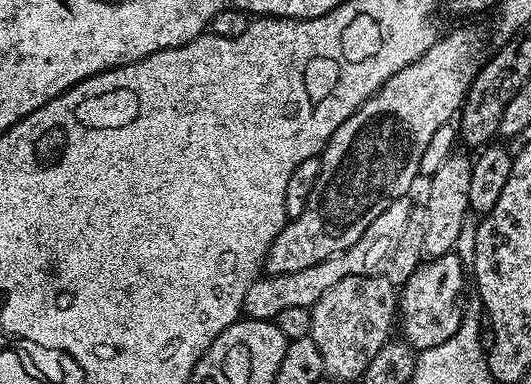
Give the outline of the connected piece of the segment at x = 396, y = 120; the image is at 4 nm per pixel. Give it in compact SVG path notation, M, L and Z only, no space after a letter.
M471 29L444 32L433 47L425 51L425 55L409 63L409 67L401 67L397 75L390 77L369 100L361 103L361 107L353 111L353 115L349 115L349 119L345 119L337 131L333 131L327 146L323 148L319 157L317 183L309 195L305 211L299 217L290 218L285 228L279 230L267 252L266 272L305 271L305 267L313 267L334 253L353 247L353 243L365 235L365 227L369 227L369 223L373 223L373 219L377 219L377 215L381 215L389 203L398 197L408 196L412 192L411 184L419 177L421 154L429 139L433 139L433 131L448 124L462 110L467 89L480 68L478 35Z

